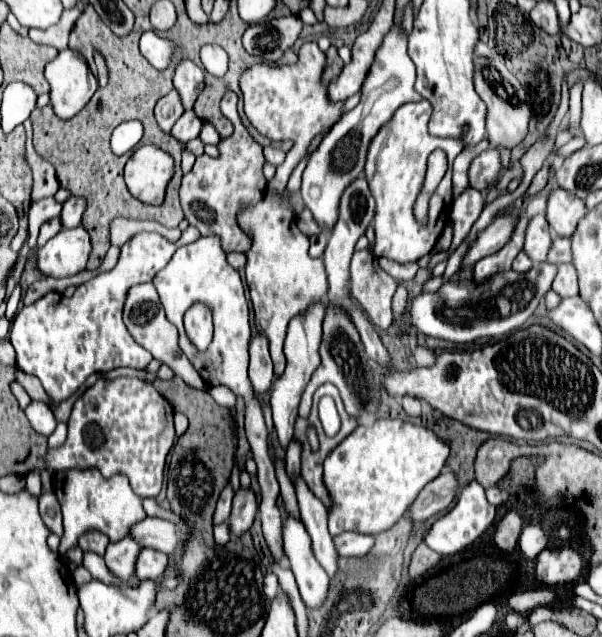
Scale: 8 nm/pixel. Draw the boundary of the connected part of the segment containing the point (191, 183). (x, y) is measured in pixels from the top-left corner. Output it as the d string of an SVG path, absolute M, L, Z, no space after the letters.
M228 92L222 98L222 114L232 122L234 132L228 138L222 138L218 142L218 158L210 158L206 154L198 156L194 162L194 168L184 174L182 186L180 186L180 206L186 214L186 220L190 226L196 226L202 236L218 236L224 252L246 252L248 250L248 236L240 230L236 222L238 206L244 206L248 202L258 202L258 198L266 192L266 178L262 174L264 168L264 154L262 146L248 134L244 128L238 110L238 96L234 92Z

